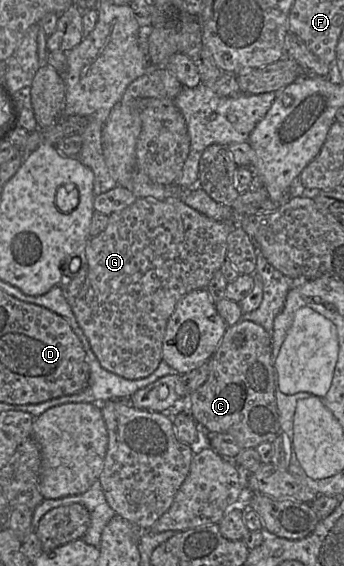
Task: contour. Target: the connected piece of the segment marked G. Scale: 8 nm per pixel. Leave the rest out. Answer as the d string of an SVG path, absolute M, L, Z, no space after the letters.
M266 188L241 193L231 206L232 218L225 221L216 221L191 208L179 198L158 200L153 198L137 197L135 202L131 205L109 215L106 228L98 235L90 237L86 245L88 272L85 281L72 305L72 311L76 317L76 320L84 335L88 339L90 347L102 368L126 379L142 379L149 376L156 370L162 360L162 344L167 322L173 313L177 302L192 290L207 287L213 277L213 274L217 270L220 270L222 264L227 259L226 253L228 235L240 225L240 220L242 217L247 216L248 206L259 206L259 204L267 198L269 198L269 194Z

